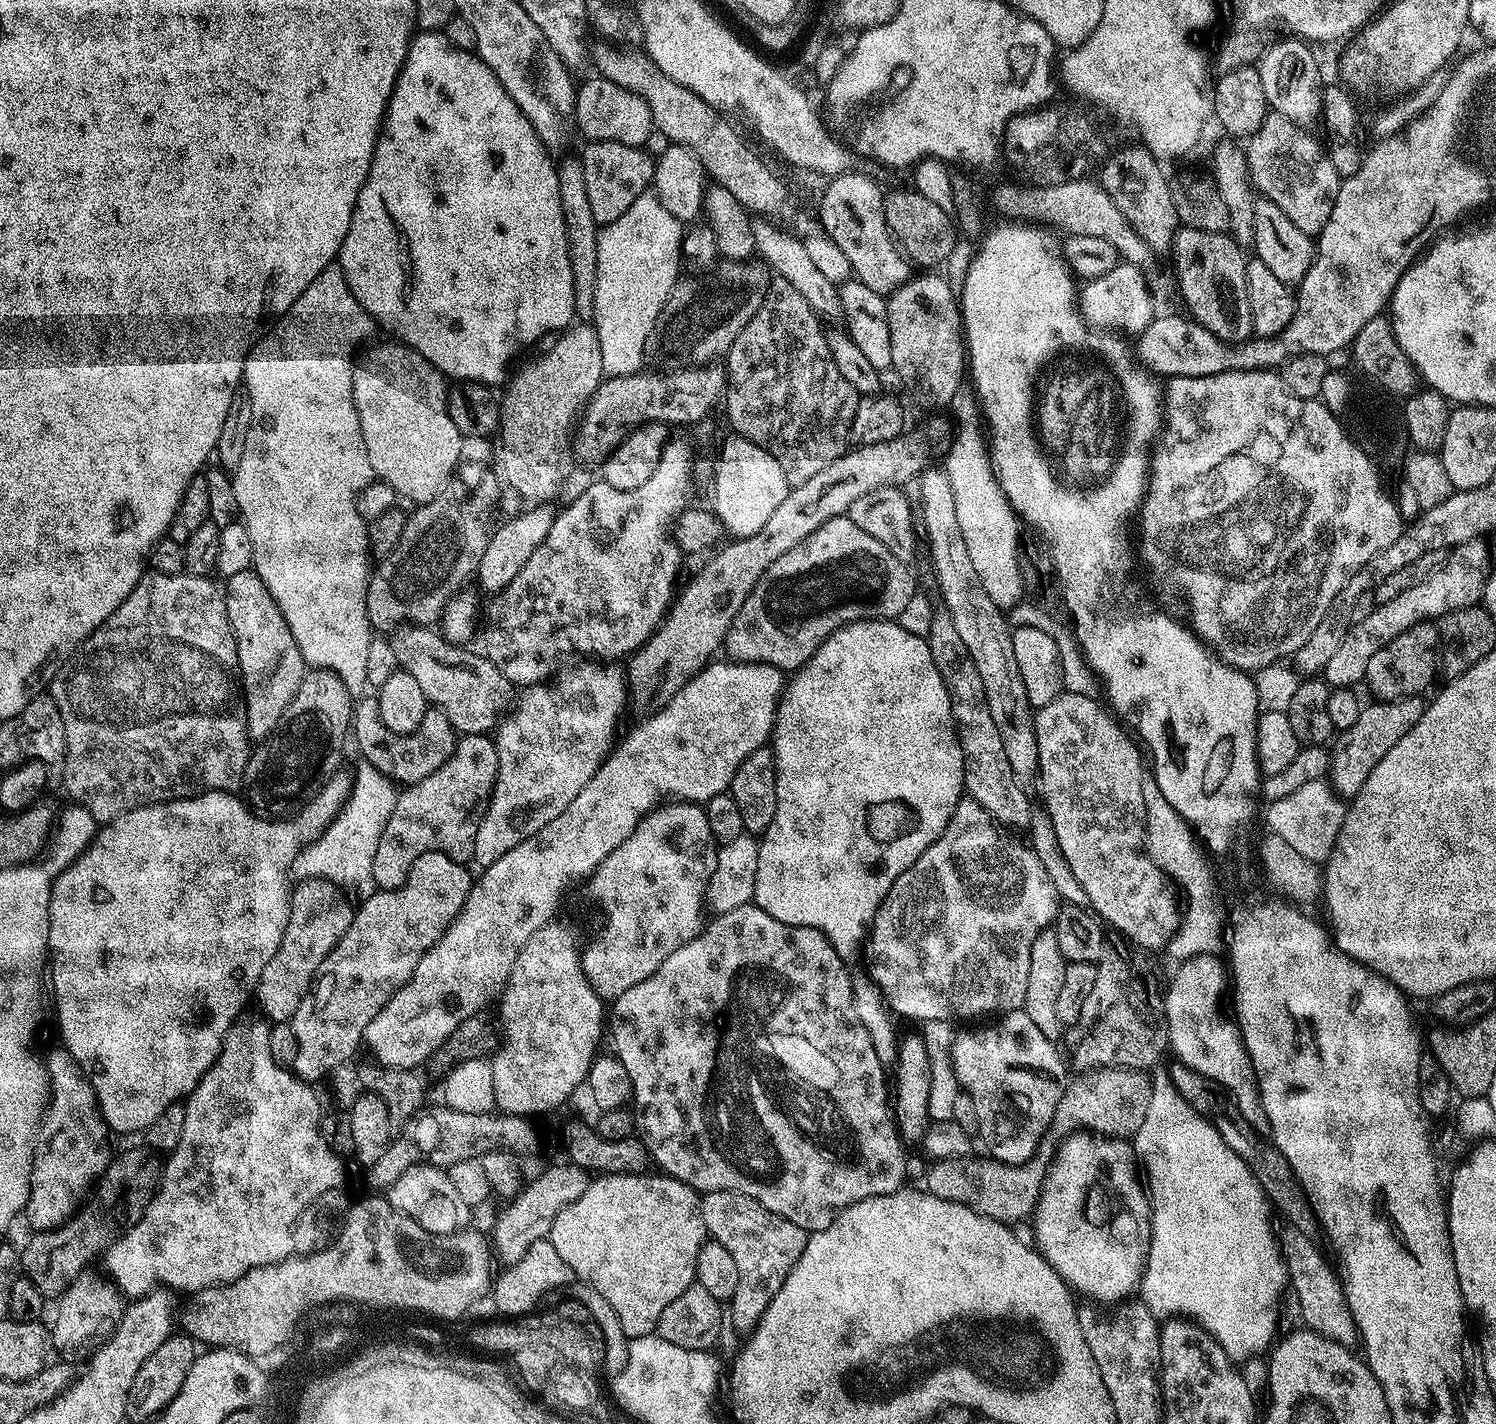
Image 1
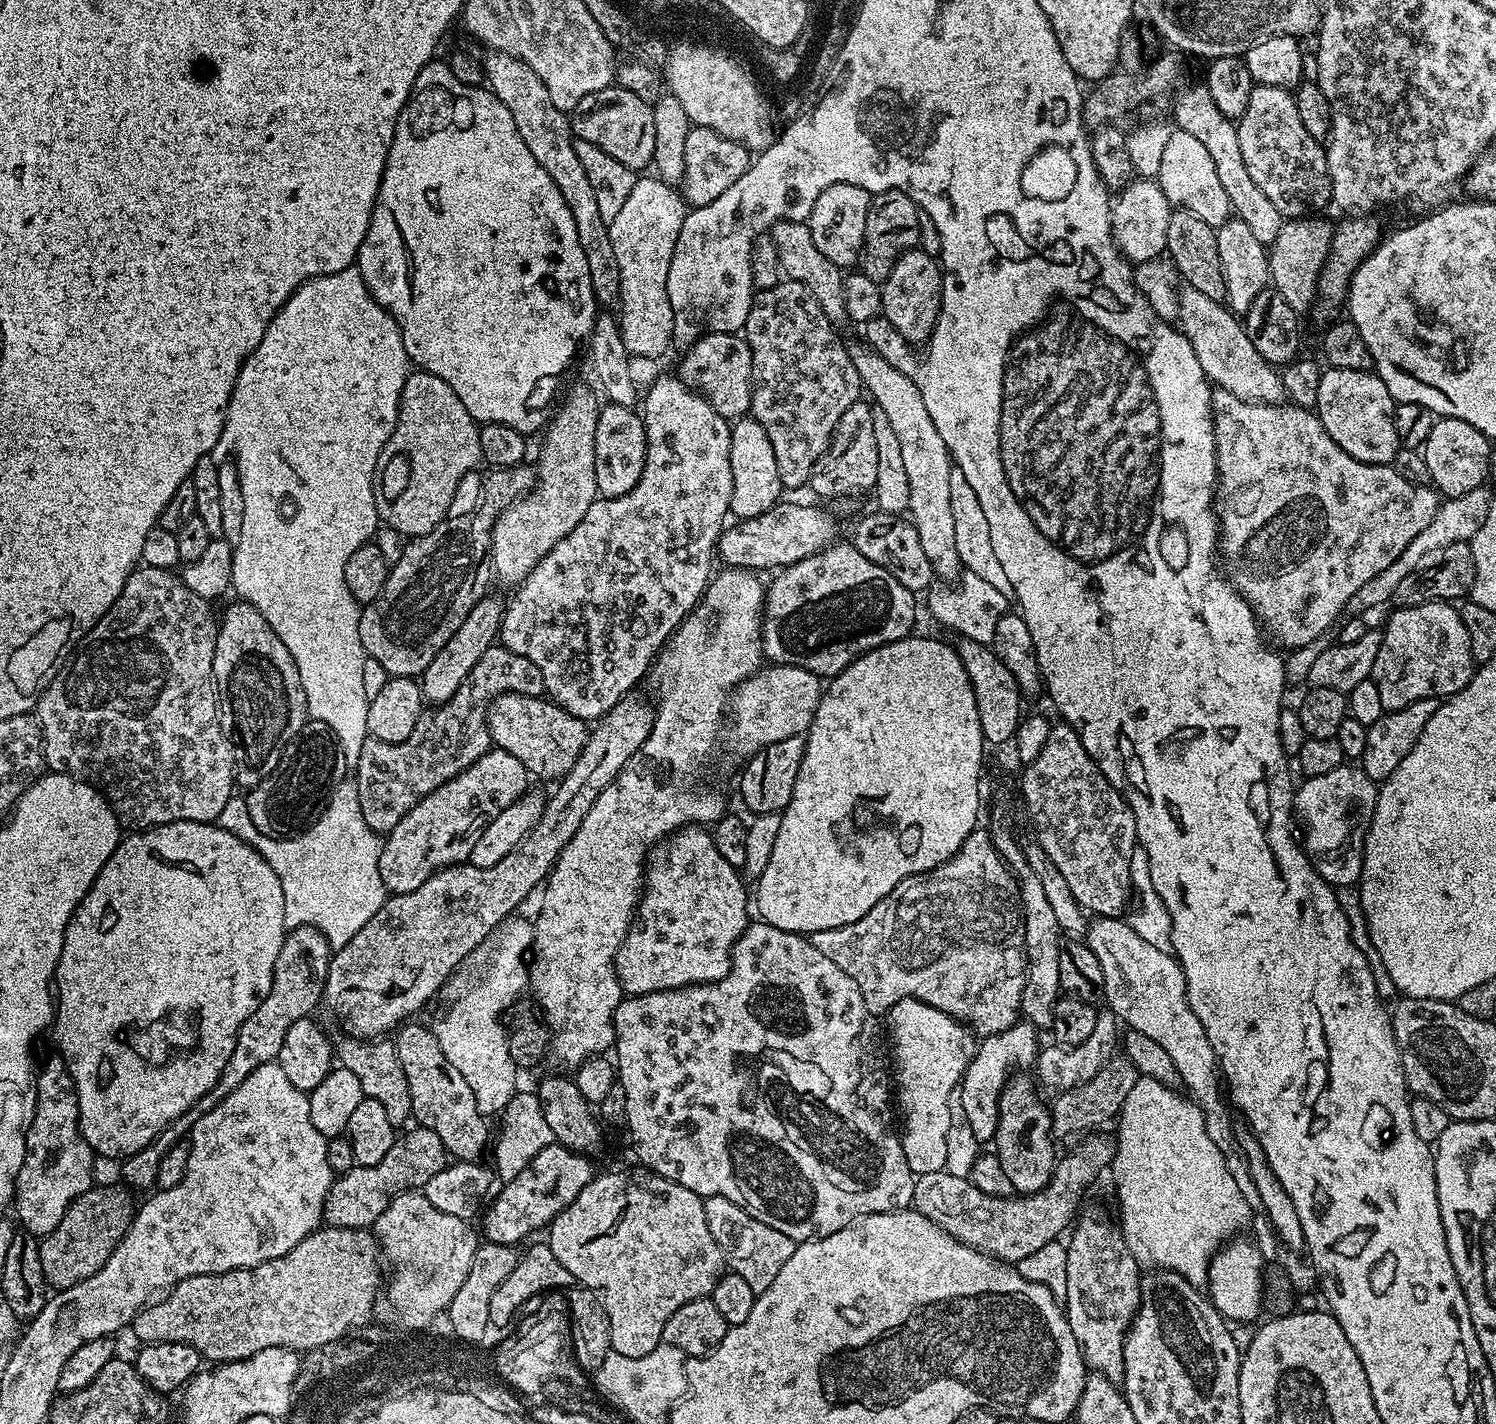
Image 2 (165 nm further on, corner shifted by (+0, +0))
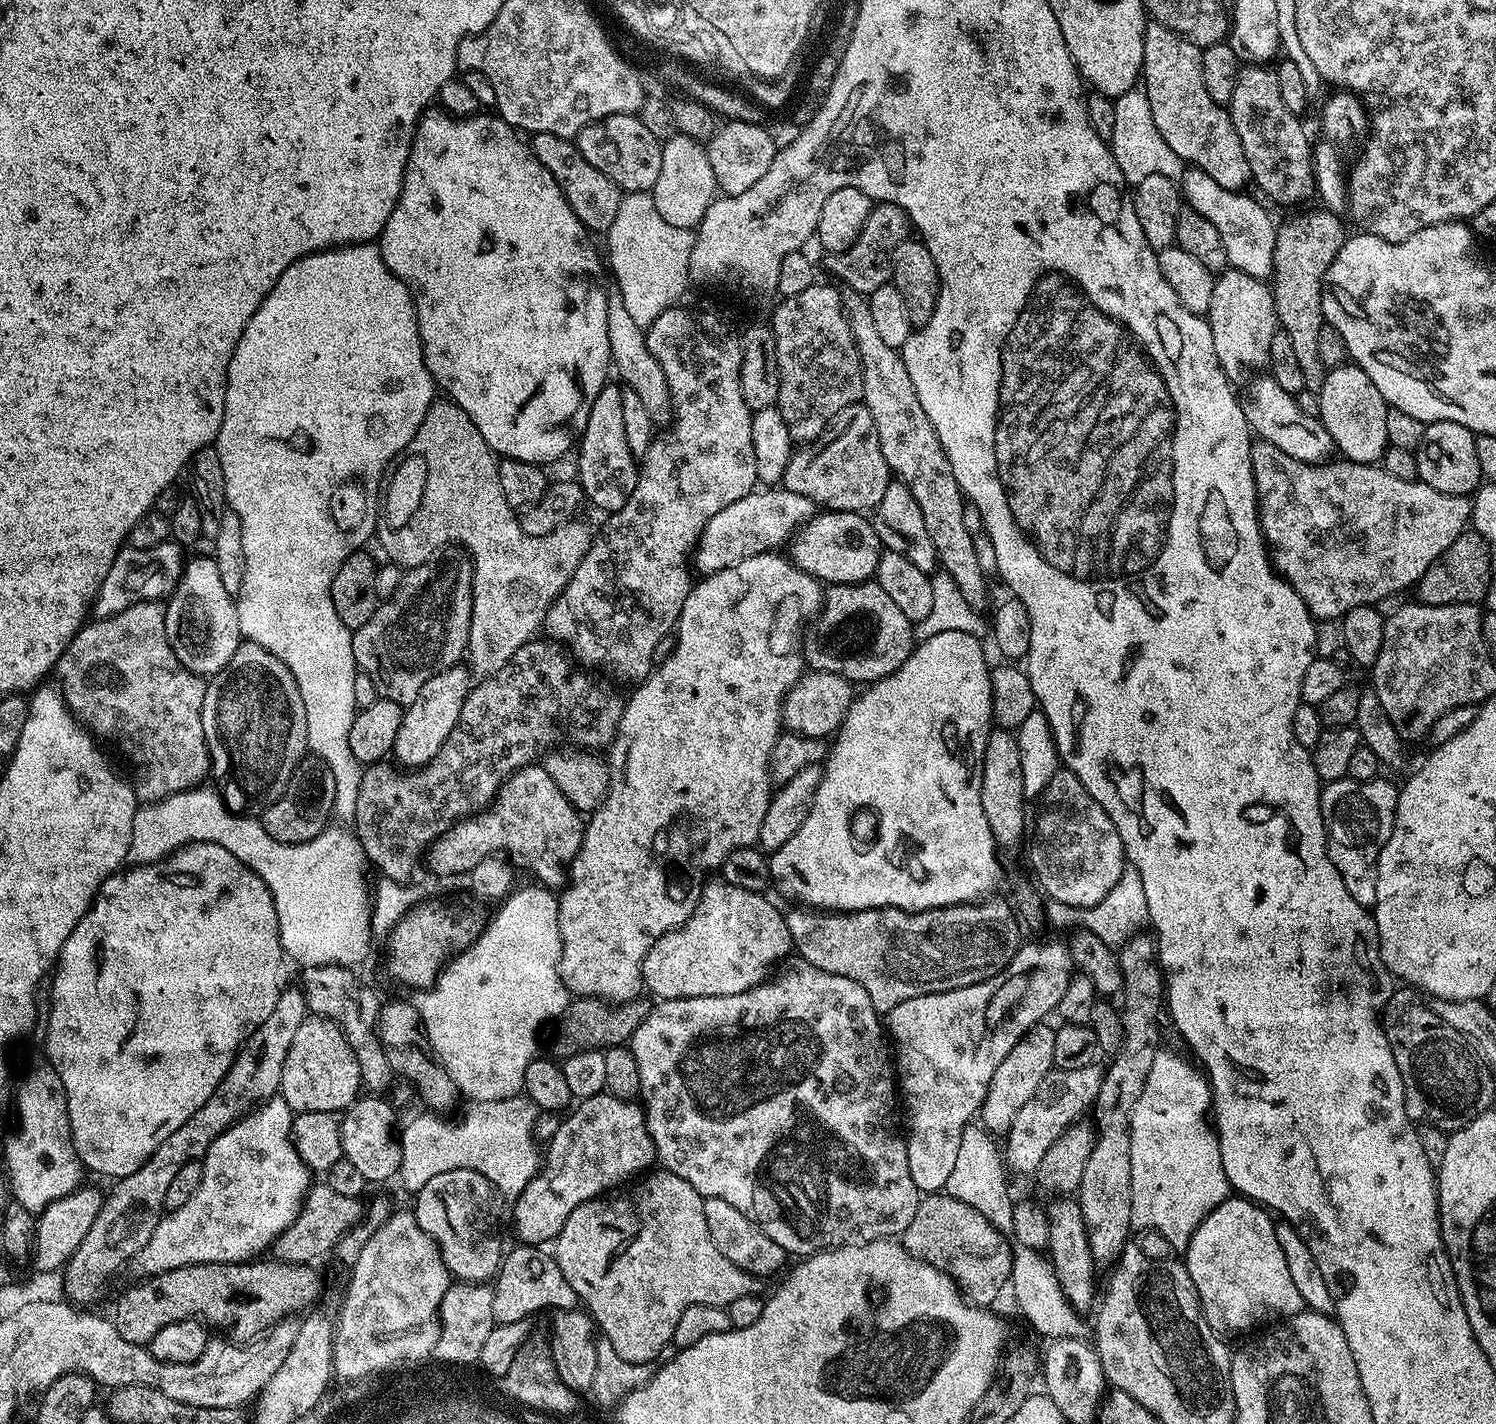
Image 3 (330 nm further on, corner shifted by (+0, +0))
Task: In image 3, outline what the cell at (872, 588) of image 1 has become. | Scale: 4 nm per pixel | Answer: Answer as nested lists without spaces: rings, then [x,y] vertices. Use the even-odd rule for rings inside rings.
[[[834,584],[823,593],[822,607],[803,637],[804,661],[813,672],[833,672],[856,686],[875,684],[910,658],[913,625],[880,584]]]

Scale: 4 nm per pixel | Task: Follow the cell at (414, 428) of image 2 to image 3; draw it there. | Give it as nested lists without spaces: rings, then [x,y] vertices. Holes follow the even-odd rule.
[[[447,398],[432,401],[426,418],[422,418],[422,426],[418,426],[414,438],[405,446],[390,475],[383,481],[375,535],[378,540],[380,536],[380,544],[388,555],[385,557],[404,570],[428,563],[455,540],[465,548],[461,549],[472,562],[472,621],[466,664],[480,678],[501,672],[517,650],[543,629],[550,606],[560,597],[582,558],[586,558],[594,539],[594,532],[580,518],[569,520],[545,536],[523,532],[517,513],[506,502],[502,486],[498,486],[496,453],[486,438],[478,434],[478,426],[470,422],[470,414]]]

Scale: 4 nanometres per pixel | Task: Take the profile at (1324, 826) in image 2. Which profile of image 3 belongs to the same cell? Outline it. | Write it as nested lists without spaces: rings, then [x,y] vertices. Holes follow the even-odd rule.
[[[1377,778],[1370,782],[1342,779],[1327,781],[1320,790],[1320,809],[1324,829],[1328,835],[1328,857],[1342,874],[1346,890],[1350,890],[1354,902],[1371,909],[1376,902],[1378,890],[1378,854],[1392,833],[1398,788],[1394,783]]]

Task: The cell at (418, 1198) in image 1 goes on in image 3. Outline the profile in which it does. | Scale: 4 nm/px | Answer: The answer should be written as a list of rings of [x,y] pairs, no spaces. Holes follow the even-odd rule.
[[[393,1211],[392,1216],[382,1227],[372,1235],[370,1242],[366,1242],[366,1246],[362,1246],[362,1250],[358,1254],[358,1258],[350,1265],[352,1277],[348,1280],[348,1289],[344,1292],[344,1305],[340,1308],[340,1320],[336,1324],[336,1337],[332,1343],[332,1371],[337,1377],[342,1378],[344,1382],[355,1382],[366,1380],[369,1377],[379,1376],[386,1369],[394,1366],[404,1366],[406,1362],[416,1361],[417,1358],[425,1357],[425,1355],[434,1348],[436,1339],[440,1333],[440,1321],[438,1313],[440,1303],[446,1294],[450,1283],[450,1273],[448,1268],[442,1262],[438,1246],[430,1238],[430,1234],[426,1234],[426,1230],[422,1230],[422,1226],[418,1226],[415,1215],[411,1211],[400,1212]]]

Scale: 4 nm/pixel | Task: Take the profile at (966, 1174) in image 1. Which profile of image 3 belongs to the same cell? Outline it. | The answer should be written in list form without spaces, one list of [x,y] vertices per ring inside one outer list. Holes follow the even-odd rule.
[[[928,1194],[921,1199],[918,1214],[914,1214],[902,1233],[902,1243],[910,1255],[952,1277],[971,1303],[992,1306],[1011,1278],[1014,1248],[1004,1241],[1004,1236],[974,1206],[947,1194]]]

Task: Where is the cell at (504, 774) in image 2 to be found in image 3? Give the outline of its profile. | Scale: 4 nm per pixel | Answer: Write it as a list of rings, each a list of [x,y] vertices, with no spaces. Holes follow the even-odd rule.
[[[532,763],[519,768],[504,784],[498,793],[498,799],[483,812],[475,816],[456,821],[426,853],[426,864],[429,864],[440,876],[460,876],[471,873],[478,862],[487,856],[503,854],[517,869],[525,868],[532,876],[537,876],[539,883],[549,890],[560,890],[570,879],[572,860],[578,854],[584,837],[586,820],[581,811],[567,800],[566,794],[558,788],[558,782],[546,774],[539,763]]]

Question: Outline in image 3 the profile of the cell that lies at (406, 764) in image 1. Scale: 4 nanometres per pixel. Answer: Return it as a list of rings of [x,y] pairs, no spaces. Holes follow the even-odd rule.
[[[533,638],[529,640],[527,644],[523,644],[514,654],[514,658],[508,662],[508,665],[506,665],[501,672],[497,672],[495,676],[481,679],[479,681],[480,685],[478,685],[477,688],[475,685],[475,687],[469,691],[466,702],[462,706],[462,714],[458,718],[454,730],[450,730],[450,738],[446,738],[442,750],[438,750],[438,754],[434,754],[434,758],[431,762],[415,770],[401,770],[391,763],[388,765],[388,762],[370,764],[364,768],[362,786],[358,786],[358,806],[356,807],[356,819],[354,821],[354,835],[356,839],[360,841],[360,845],[364,847],[365,857],[370,861],[371,867],[373,864],[373,866],[380,871],[379,875],[381,877],[401,882],[411,881],[411,876],[415,874],[416,867],[422,864],[428,849],[431,848],[456,821],[469,816],[475,816],[477,812],[483,812],[485,808],[489,807],[489,805],[497,799],[498,793],[500,789],[503,788],[505,782],[512,777],[519,768],[525,768],[532,764],[541,754],[547,753],[557,746],[575,746],[580,750],[607,749],[612,741],[616,739],[618,722],[624,713],[624,706],[626,703],[625,697],[623,695],[620,697],[606,681],[595,680],[595,678],[592,677],[595,675],[589,674],[583,667],[578,666],[577,661],[573,659],[561,645],[555,642],[549,642],[547,639],[544,639],[545,641],[540,639],[541,638]]]

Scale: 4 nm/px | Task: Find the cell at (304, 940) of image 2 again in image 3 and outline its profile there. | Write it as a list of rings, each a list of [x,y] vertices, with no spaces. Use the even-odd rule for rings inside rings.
[[[285,987],[280,993],[278,1002],[274,1006],[274,1014],[266,1018],[266,1022],[249,1038],[247,1044],[236,1054],[236,1061],[232,1068],[222,1078],[218,1090],[214,1090],[212,1097],[195,1112],[189,1120],[182,1122],[154,1154],[134,1174],[126,1174],[115,1181],[112,1193],[104,1196],[104,1205],[98,1210],[98,1218],[94,1218],[94,1226],[86,1233],[86,1238],[82,1238],[82,1246],[74,1250],[68,1263],[64,1265],[62,1273],[64,1275],[64,1295],[73,1305],[92,1306],[92,1303],[104,1292],[104,1283],[123,1266],[124,1263],[135,1261],[138,1250],[150,1242],[154,1230],[158,1226],[161,1216],[165,1215],[166,1209],[166,1189],[170,1187],[171,1180],[186,1166],[195,1160],[203,1161],[206,1150],[218,1138],[218,1134],[225,1132],[231,1124],[237,1124],[240,1119],[248,1115],[253,1108],[264,1103],[265,1100],[271,1100],[277,1095],[282,1082],[282,1066],[285,1065],[286,1054],[289,1053],[290,1042],[293,1041],[294,1034],[297,1033],[298,1026],[302,1024],[305,1017],[309,1015],[308,1003],[304,1000],[304,993],[299,987]]]

